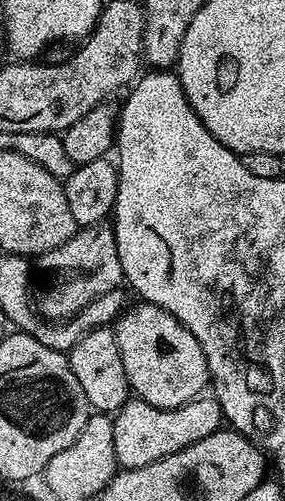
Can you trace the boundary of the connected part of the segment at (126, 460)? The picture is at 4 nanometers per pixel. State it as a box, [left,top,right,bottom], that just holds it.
[112,395,224,469]

